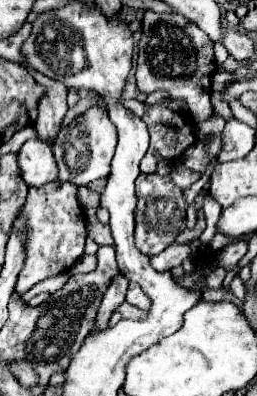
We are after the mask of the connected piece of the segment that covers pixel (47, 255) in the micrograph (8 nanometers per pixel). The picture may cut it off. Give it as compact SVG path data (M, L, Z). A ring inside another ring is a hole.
M54 180L42 188L30 188L22 216L28 218L28 242L26 242L26 264L18 276L16 292L22 294L32 288L36 282L56 276L58 272L70 270L78 258L84 256L86 242L86 218L82 206L76 198L78 188L70 182Z

